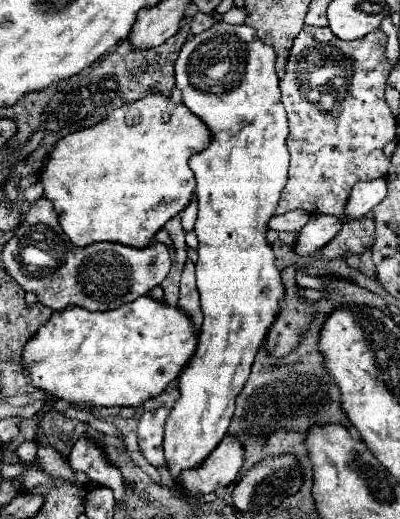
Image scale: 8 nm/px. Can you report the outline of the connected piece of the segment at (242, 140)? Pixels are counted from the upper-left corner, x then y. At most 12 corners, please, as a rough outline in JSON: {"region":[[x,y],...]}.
{"region":[[217,22],[175,62],[205,320],[165,424],[179,486],[227,434],[283,282],[275,50]]}

